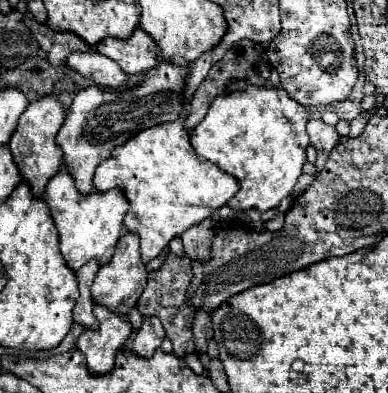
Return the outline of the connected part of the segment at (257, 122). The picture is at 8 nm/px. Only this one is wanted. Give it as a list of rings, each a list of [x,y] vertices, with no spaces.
[[[249,87],[247,91],[219,95],[205,119],[189,133],[193,149],[207,161],[239,181],[239,193],[229,199],[231,209],[269,211],[289,197],[301,167],[307,161],[305,147],[309,137],[305,125],[309,121],[307,107],[293,101],[285,89]]]

